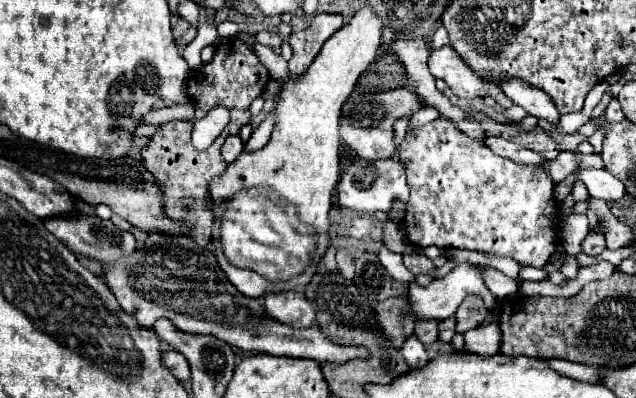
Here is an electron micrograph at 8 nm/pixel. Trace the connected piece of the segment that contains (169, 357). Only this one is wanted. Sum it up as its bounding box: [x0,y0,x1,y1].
[161,351,191,381]

